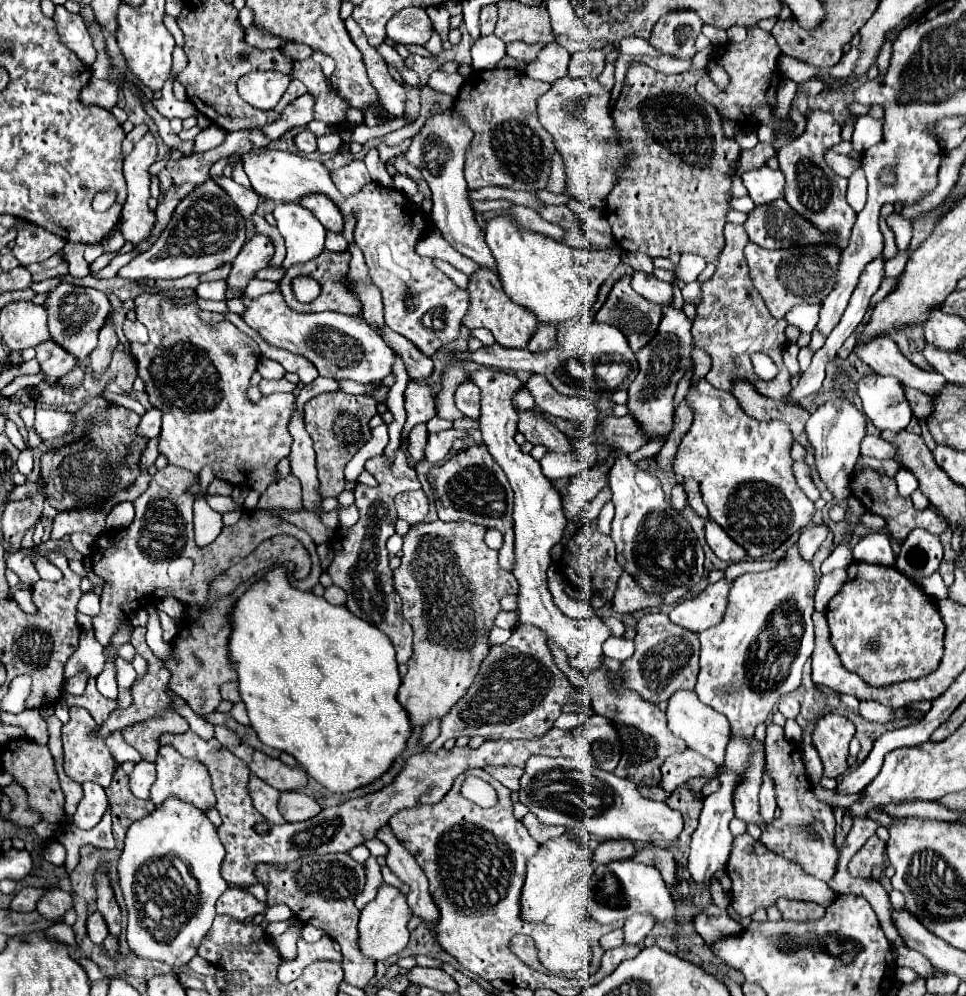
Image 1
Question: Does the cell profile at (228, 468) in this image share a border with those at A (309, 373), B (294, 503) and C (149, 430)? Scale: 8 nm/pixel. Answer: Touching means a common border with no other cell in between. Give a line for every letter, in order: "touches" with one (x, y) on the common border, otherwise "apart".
A: touches (235, 326)
B: touches (268, 486)
C: touches (160, 419)

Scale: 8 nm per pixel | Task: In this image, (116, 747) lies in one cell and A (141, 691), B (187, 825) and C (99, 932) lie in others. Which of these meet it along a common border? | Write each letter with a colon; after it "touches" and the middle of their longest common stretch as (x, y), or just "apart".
A: touches (112, 732)
B: apart
C: apart

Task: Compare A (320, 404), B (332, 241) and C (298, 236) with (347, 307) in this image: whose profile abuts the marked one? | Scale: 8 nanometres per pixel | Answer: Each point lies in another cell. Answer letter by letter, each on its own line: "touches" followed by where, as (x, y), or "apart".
A: apart
B: touches (335, 250)
C: touches (307, 261)

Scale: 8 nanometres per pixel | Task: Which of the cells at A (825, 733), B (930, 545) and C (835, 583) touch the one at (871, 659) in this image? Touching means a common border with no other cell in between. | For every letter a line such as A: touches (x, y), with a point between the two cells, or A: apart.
A: apart
B: touches (900, 571)
C: touches (837, 591)

